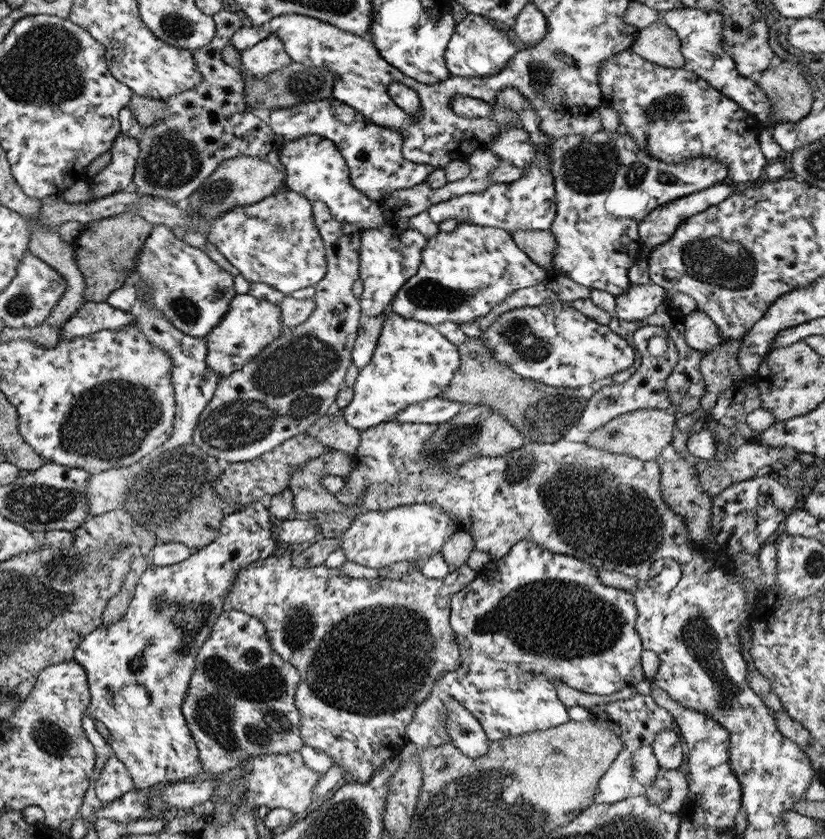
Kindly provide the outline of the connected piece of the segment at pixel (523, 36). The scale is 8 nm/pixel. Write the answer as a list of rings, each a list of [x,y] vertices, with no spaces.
[[[530,2],[519,12],[514,32],[520,42],[524,42],[530,48],[536,47],[548,32],[548,21],[536,5]]]

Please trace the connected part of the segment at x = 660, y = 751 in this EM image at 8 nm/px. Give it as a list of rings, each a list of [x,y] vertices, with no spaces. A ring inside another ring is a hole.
[[[668,727],[658,732],[651,745],[659,767],[678,769],[684,762],[686,748],[675,727]]]

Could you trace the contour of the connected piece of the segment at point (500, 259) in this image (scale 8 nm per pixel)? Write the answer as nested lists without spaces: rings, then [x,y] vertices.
[[[458,222],[456,230],[452,232],[439,230],[436,236],[426,240],[418,272],[400,288],[396,297],[391,300],[389,310],[404,318],[432,326],[442,322],[457,324],[474,322],[484,317],[496,304],[502,303],[517,290],[544,282],[547,274],[546,269],[542,269],[523,250],[520,250],[508,231],[491,226],[476,226],[472,222]]]

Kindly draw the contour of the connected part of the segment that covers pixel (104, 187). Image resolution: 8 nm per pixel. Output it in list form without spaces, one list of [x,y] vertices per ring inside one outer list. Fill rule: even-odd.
[[[126,134],[118,135],[110,154],[108,166],[88,179],[92,201],[122,192],[134,178],[140,155],[137,139],[128,138]]]

